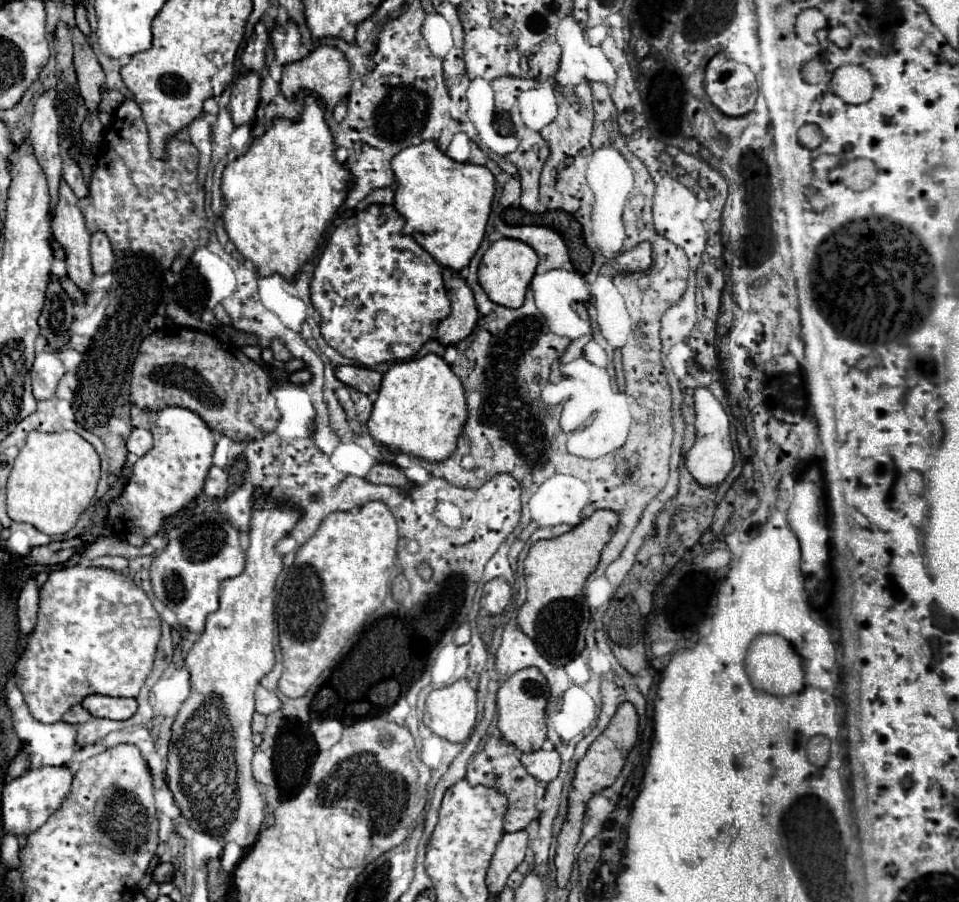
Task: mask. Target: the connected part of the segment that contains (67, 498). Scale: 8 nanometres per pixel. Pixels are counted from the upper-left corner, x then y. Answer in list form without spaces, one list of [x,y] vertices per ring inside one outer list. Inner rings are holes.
[[[31,431],[7,481],[7,513],[13,521],[29,523],[47,535],[67,533],[93,503],[99,473],[99,455],[75,431]]]

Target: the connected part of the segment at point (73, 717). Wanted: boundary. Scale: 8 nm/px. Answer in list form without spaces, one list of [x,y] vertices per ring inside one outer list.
[[[75,705],[71,707],[71,711],[67,711],[67,715],[63,715],[63,721],[65,723],[85,723],[85,721],[91,721],[91,713],[87,709],[83,709],[81,705]]]

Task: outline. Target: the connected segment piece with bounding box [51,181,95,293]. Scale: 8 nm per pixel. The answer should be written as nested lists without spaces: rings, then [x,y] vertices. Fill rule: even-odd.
[[[61,181],[59,189],[59,203],[53,213],[53,237],[59,241],[59,245],[65,251],[65,265],[67,265],[67,277],[83,291],[91,291],[93,283],[93,271],[89,261],[89,239],[85,219],[81,211],[77,209],[77,197],[69,189],[65,181]]]

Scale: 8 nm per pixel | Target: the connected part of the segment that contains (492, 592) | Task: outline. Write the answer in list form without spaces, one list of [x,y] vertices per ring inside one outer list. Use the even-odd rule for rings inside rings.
[[[493,579],[485,585],[483,589],[483,597],[481,597],[481,607],[489,613],[489,615],[499,615],[505,605],[509,603],[511,597],[511,589],[503,579]]]

